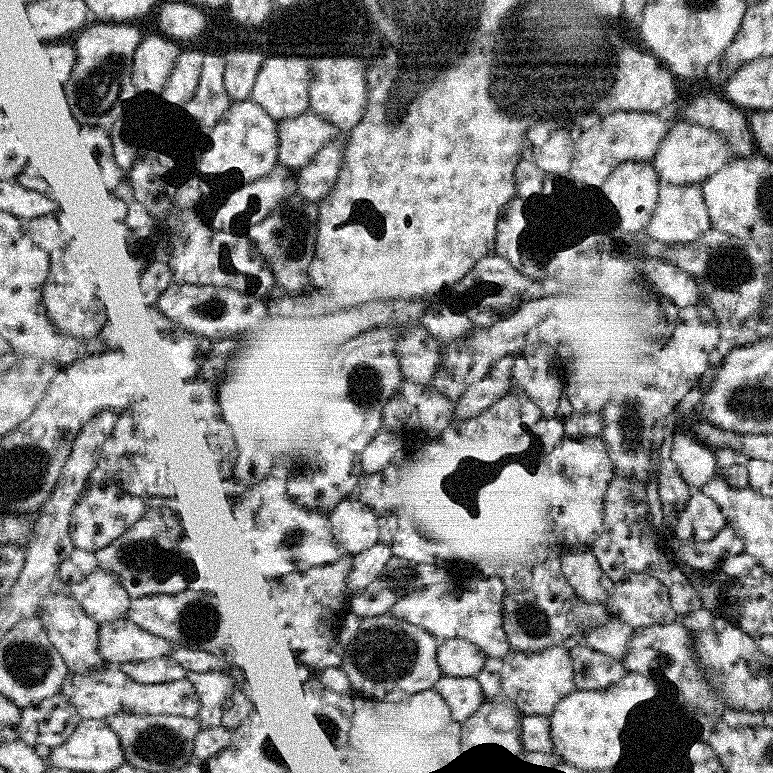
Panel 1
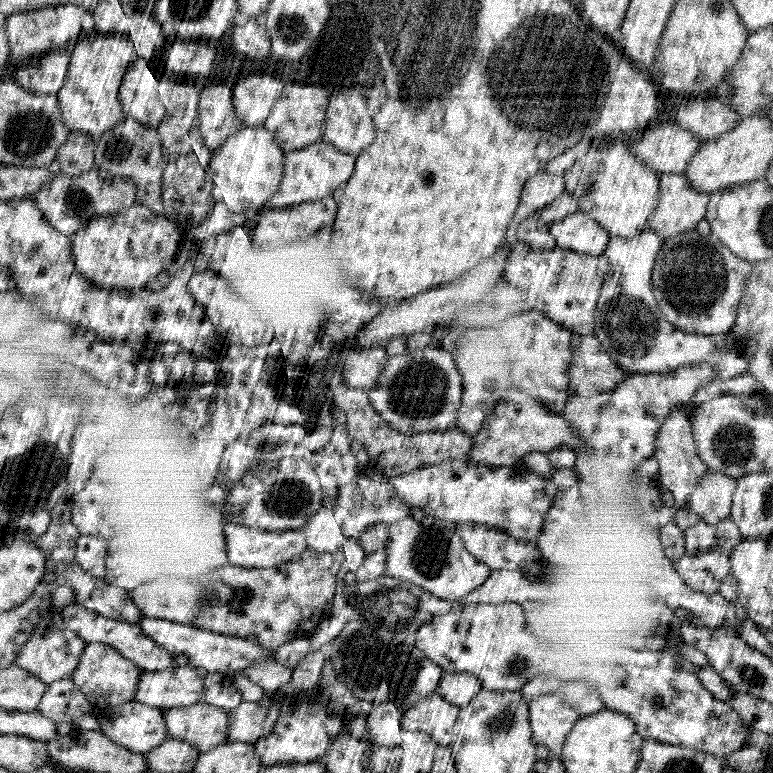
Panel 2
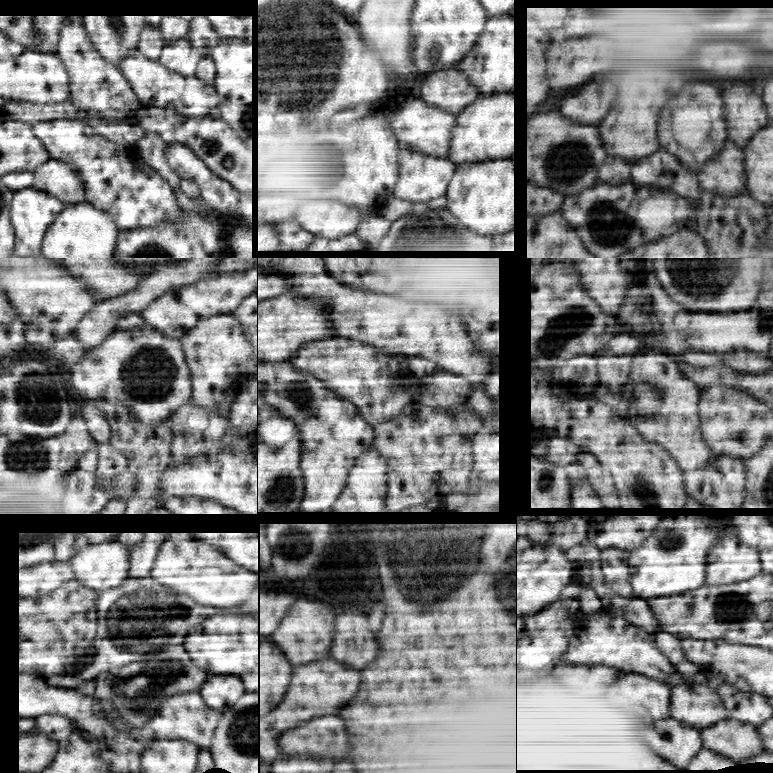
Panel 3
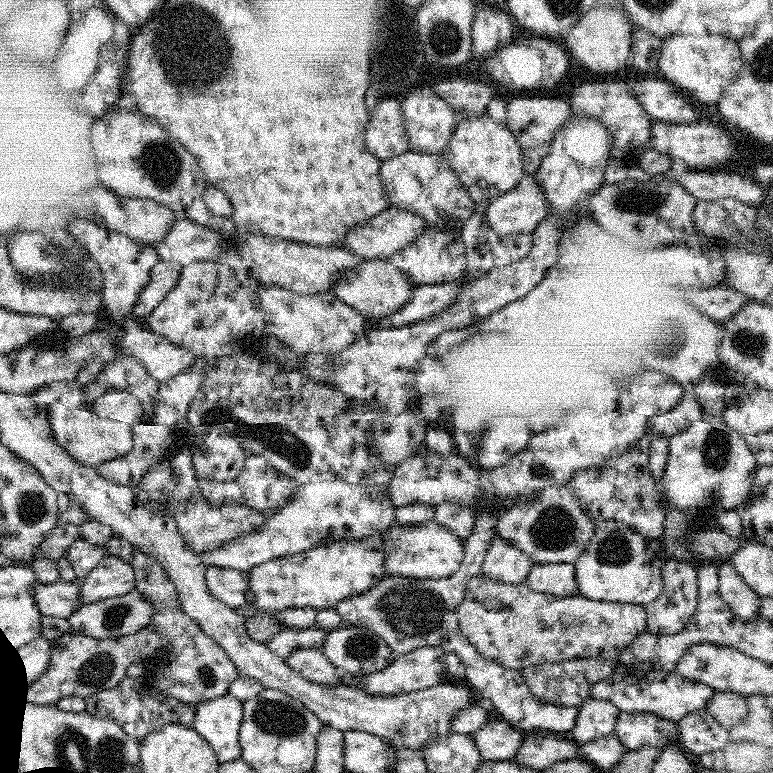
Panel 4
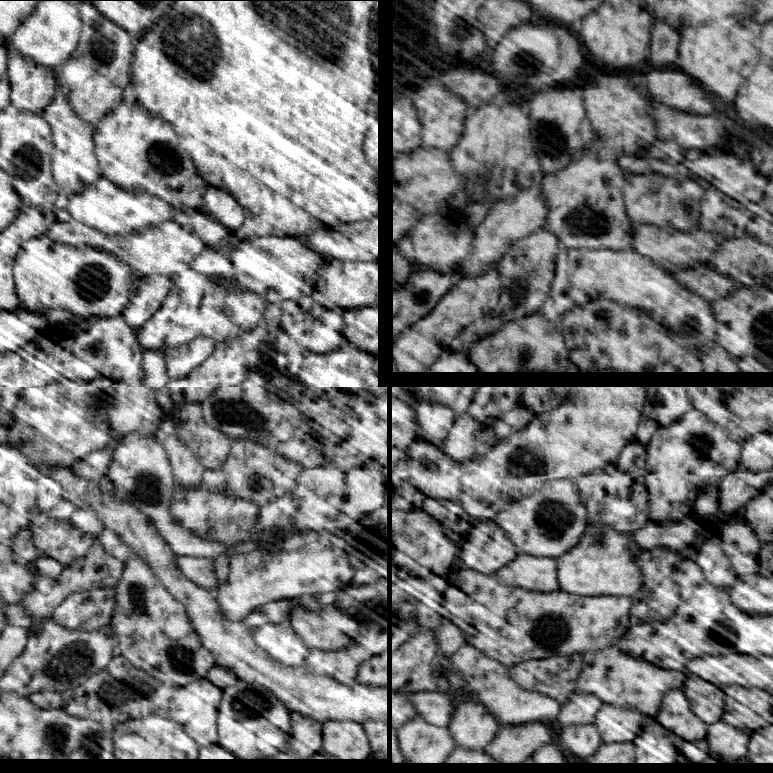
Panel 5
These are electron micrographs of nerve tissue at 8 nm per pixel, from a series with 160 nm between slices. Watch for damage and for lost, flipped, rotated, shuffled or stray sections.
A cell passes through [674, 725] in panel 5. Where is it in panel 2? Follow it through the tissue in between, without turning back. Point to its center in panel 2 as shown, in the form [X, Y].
[63, 702]

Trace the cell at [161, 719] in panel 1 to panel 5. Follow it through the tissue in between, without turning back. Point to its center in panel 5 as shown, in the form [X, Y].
[514, 744]

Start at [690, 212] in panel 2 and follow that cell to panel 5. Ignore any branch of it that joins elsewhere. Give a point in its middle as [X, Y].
[76, 164]

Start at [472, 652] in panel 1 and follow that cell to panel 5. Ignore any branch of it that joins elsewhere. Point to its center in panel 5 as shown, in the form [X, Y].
[280, 641]

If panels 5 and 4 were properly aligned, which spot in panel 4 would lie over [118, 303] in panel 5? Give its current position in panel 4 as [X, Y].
[110, 302]

